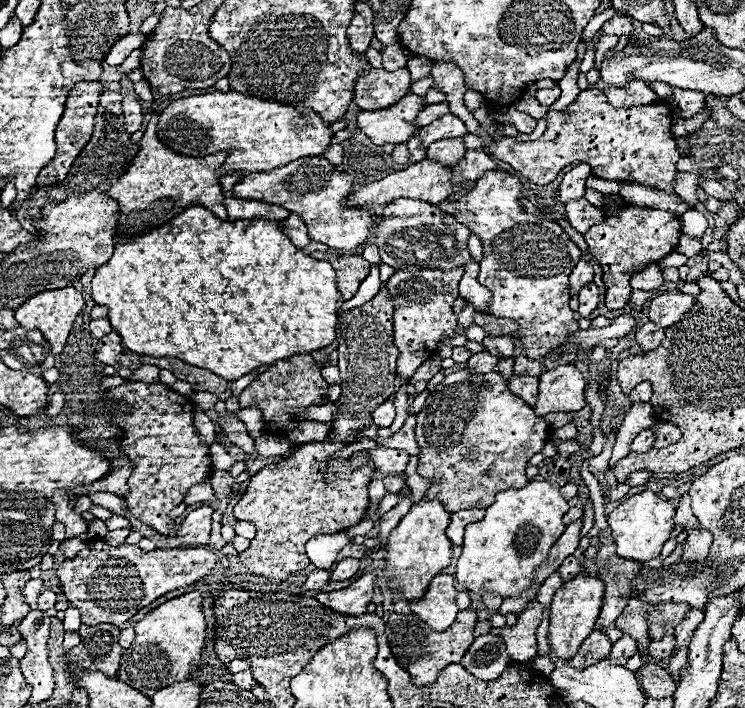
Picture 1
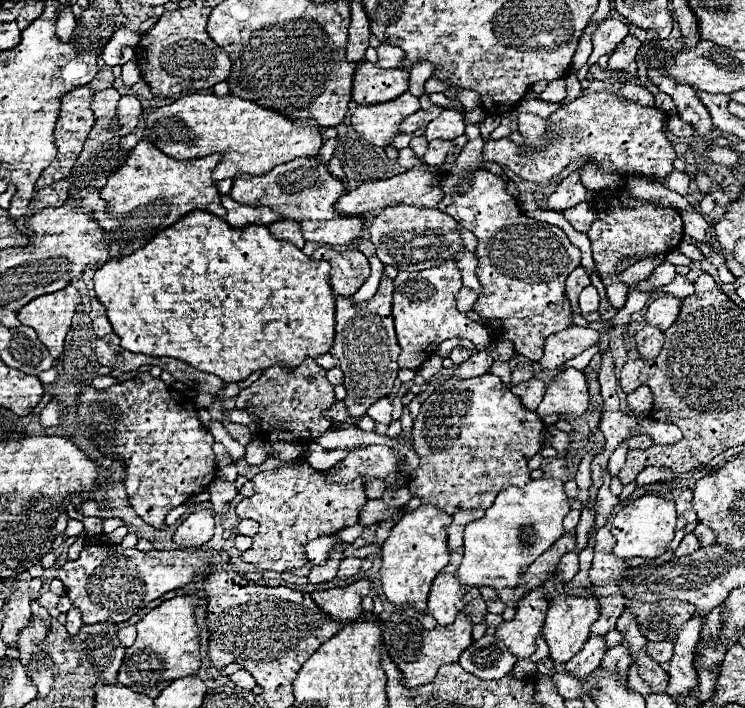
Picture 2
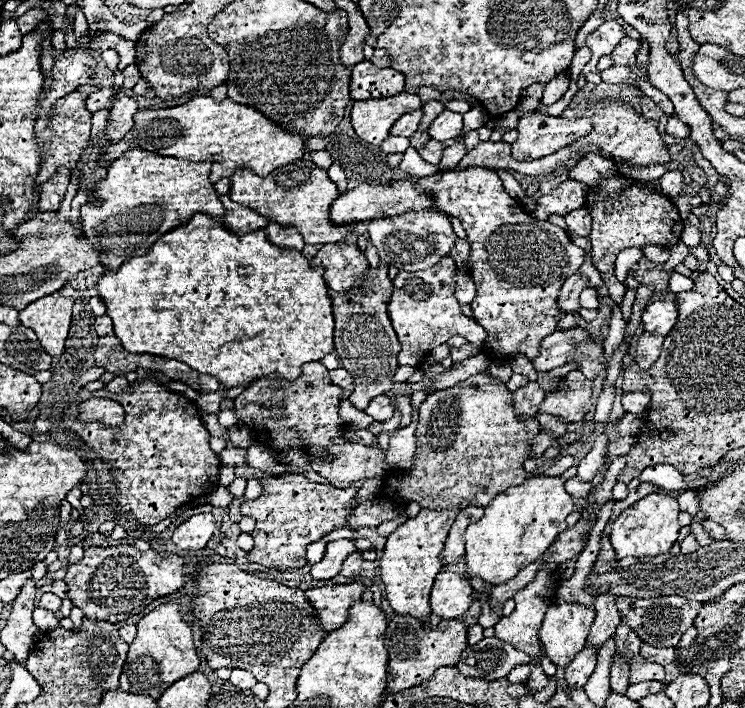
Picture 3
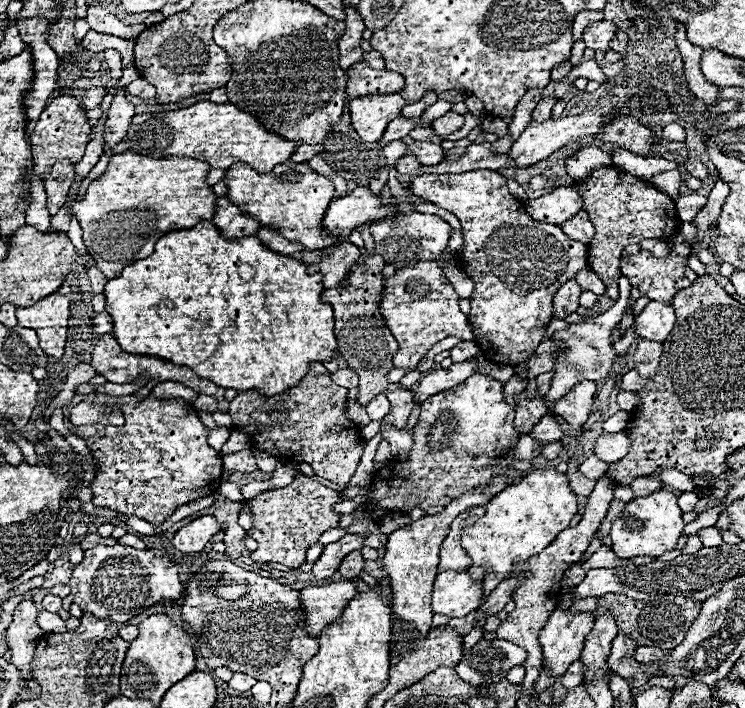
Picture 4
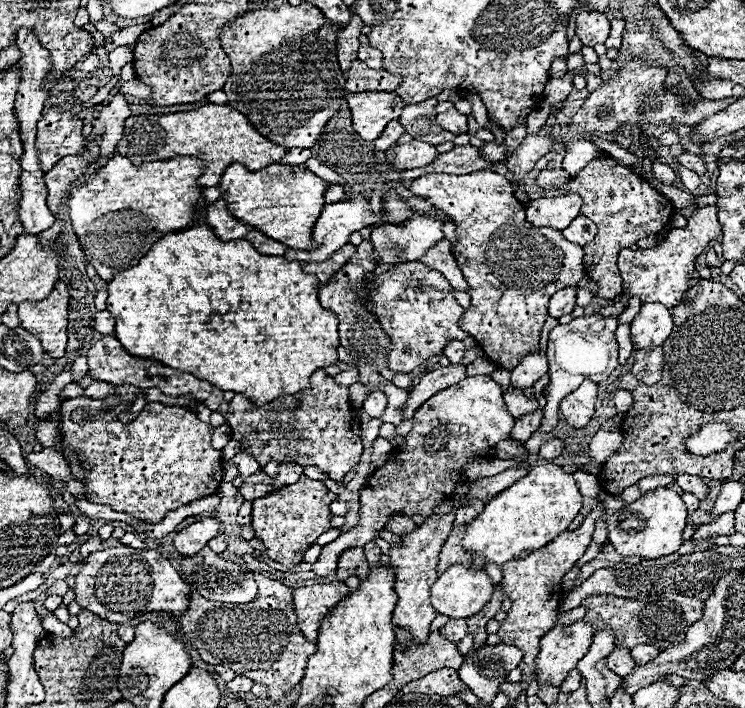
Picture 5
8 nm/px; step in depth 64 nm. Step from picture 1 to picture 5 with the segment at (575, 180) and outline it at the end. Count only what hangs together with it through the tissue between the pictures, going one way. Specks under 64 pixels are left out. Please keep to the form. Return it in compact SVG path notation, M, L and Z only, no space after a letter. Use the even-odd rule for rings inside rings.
M578 194L532 200L526 206L526 220L534 226L564 230L578 216L580 206L582 198L578 198Z

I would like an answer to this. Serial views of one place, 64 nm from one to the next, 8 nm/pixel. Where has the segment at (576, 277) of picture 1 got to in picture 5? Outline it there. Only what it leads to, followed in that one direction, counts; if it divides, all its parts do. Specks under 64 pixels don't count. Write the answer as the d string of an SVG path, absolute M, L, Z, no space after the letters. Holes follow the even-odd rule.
M564 288L564 290L556 292L556 294L550 298L550 304L548 304L550 316L560 318L560 316L564 316L564 314L570 314L570 312L576 308L574 294L576 294L576 288Z

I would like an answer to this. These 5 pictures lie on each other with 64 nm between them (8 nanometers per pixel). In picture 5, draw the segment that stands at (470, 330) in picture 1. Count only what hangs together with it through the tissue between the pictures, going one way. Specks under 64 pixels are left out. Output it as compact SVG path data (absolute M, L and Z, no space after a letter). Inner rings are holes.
M406 262L386 274L370 278L366 310L380 322L392 348L386 354L388 368L394 372L412 372L430 356L440 354L446 342L464 340L468 334L458 326L464 308L454 300L448 280L420 262Z

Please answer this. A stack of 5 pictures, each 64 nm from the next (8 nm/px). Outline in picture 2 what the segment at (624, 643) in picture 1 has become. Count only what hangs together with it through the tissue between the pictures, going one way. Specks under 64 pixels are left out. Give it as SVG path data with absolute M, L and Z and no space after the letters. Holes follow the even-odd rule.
M618 644L612 650L608 650L602 660L602 666L610 668L612 672L618 672L622 676L628 676L630 664L632 664L632 660L628 656L628 646L624 646L624 644Z

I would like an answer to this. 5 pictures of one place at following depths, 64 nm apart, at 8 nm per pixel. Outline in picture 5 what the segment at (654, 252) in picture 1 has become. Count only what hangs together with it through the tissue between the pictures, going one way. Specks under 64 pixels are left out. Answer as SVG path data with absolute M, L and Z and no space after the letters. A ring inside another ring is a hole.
M606 152L594 158L584 170L572 176L564 186L544 188L544 194L546 196L578 194L582 198L580 214L590 218L598 228L596 238L582 248L584 250L584 260L582 260L584 274L590 276L598 284L598 288L594 290L594 296L610 298L610 300L622 292L622 278L616 266L618 250L628 248L636 244L640 238L652 236L660 232L662 228L666 228L670 214L674 212L674 206L660 192L656 192L638 172L616 162Z

